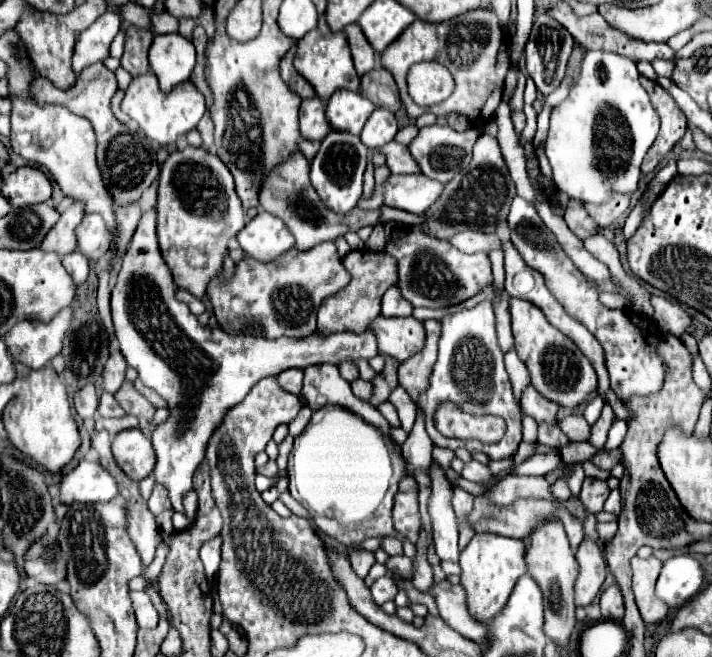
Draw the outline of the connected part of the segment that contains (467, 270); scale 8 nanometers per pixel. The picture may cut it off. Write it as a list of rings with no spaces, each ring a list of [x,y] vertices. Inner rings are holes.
[[[412,228],[410,234],[388,240],[386,254],[396,258],[398,264],[398,282],[396,286],[412,306],[424,308],[442,308],[450,304],[464,302],[466,298],[480,292],[480,286],[492,284],[490,260],[486,254],[462,254],[454,250],[446,240],[430,236],[422,228]]]

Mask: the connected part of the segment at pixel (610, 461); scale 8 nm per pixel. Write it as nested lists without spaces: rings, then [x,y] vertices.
[[[602,450],[592,458],[592,464],[602,470],[612,470],[612,466],[618,462],[620,462],[620,450]]]

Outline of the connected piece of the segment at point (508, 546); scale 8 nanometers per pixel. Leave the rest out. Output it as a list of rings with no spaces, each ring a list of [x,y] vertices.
[[[474,534],[470,544],[460,554],[460,584],[468,596],[468,610],[480,622],[490,622],[508,602],[516,580],[526,572],[526,546],[508,536]]]

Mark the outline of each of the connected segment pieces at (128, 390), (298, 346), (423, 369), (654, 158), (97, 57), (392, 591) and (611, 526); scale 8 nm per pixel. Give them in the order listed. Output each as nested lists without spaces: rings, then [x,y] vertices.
[[[124,382],[122,388],[114,394],[114,398],[124,408],[126,414],[132,414],[140,420],[140,430],[150,436],[150,420],[152,420],[156,408],[142,394],[138,394],[134,390],[132,382]]]
[[[148,210],[132,236],[122,258],[116,286],[112,290],[112,320],[120,350],[128,366],[138,372],[144,386],[156,390],[166,400],[170,416],[156,426],[152,444],[158,456],[154,478],[168,492],[174,510],[182,510],[184,496],[192,490],[192,476],[204,460],[204,450],[212,430],[224,412],[242,402],[248,390],[262,378],[280,374],[288,368],[306,368],[310,364],[330,362],[340,366],[344,360],[370,360],[376,352],[376,340],[370,332],[336,332],[308,338],[242,338],[222,328],[202,326],[184,302],[176,298],[176,284],[160,254],[156,238],[156,212]]]
[[[426,320],[424,330],[426,330],[424,348],[416,356],[404,360],[400,364],[400,368],[398,368],[400,386],[412,396],[412,400],[416,400],[418,394],[426,388],[428,376],[430,376],[432,366],[436,362],[438,338],[440,338],[440,322],[438,320]]]
[[[640,76],[640,84],[648,92],[652,106],[656,108],[656,112],[660,116],[660,134],[658,134],[656,142],[652,144],[652,148],[648,150],[648,154],[642,162],[642,174],[650,174],[658,168],[658,164],[662,160],[668,158],[668,154],[672,152],[676,142],[684,136],[686,116],[678,108],[678,104],[674,102],[674,98],[660,84],[656,84],[644,76]]]
[[[114,12],[102,14],[88,30],[78,38],[72,56],[72,68],[76,74],[92,62],[104,62],[110,56],[110,44],[120,30],[120,16]]]
[[[384,576],[382,580],[378,580],[378,582],[374,582],[372,584],[372,598],[382,606],[384,602],[388,602],[388,600],[394,600],[394,596],[396,596],[396,592],[398,592],[398,588],[396,588],[396,584],[388,584],[388,578]]]
[[[608,522],[608,524],[598,524],[598,526],[596,526],[596,530],[598,530],[598,534],[600,534],[600,540],[602,540],[604,546],[614,538],[616,528],[618,528],[616,522]]]

